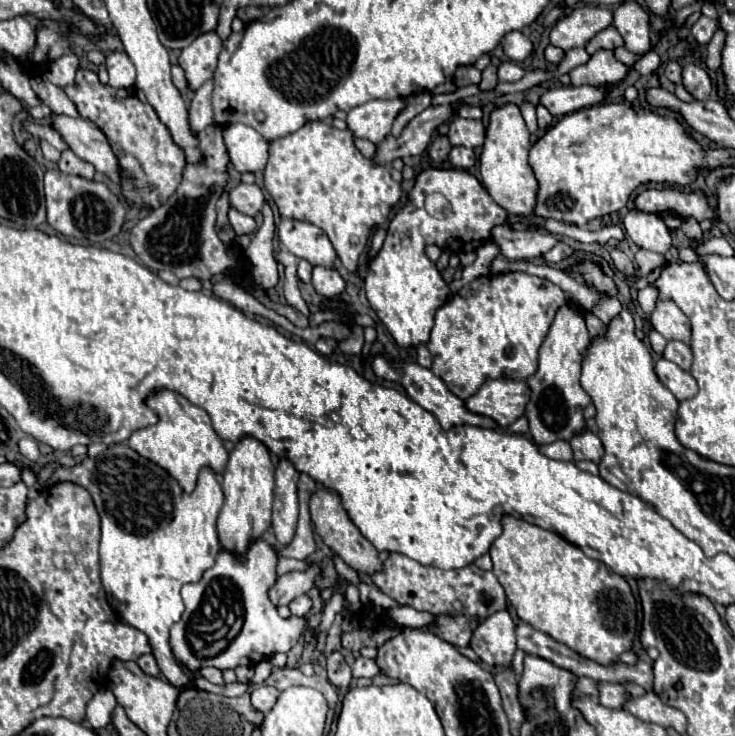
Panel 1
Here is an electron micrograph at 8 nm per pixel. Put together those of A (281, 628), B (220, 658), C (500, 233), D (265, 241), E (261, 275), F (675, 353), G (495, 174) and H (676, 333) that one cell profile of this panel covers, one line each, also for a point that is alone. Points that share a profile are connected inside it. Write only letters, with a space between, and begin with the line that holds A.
A B
C
D E
F
G
H

